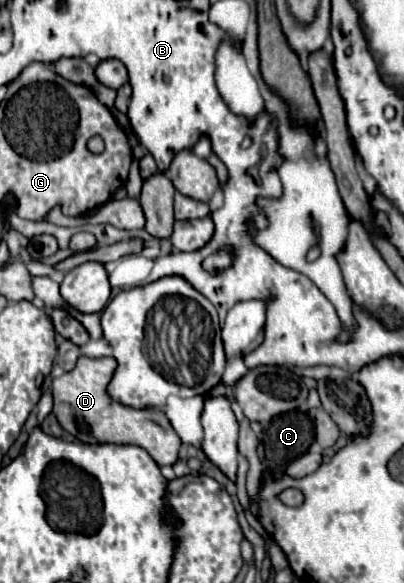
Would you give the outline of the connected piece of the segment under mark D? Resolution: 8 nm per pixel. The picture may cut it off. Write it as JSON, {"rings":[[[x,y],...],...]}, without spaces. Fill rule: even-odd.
{"rings":[[[79,356],[73,372],[65,372],[61,378],[53,378],[53,414],[69,434],[75,434],[85,444],[113,442],[113,444],[135,444],[145,448],[159,466],[171,466],[179,456],[181,440],[173,432],[163,410],[135,410],[113,402],[107,396],[107,382],[115,370],[113,358],[87,358]]]}

